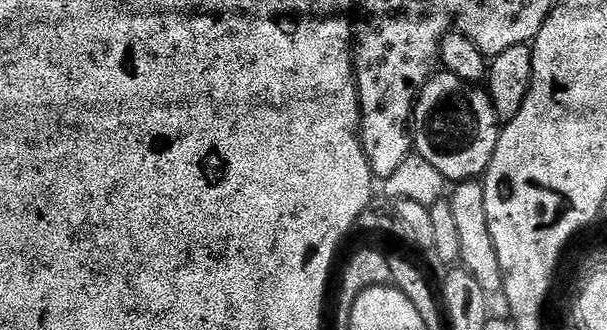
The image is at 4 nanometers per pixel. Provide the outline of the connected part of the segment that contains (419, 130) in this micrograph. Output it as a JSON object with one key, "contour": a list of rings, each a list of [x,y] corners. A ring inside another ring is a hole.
{"contour":[[[436,71],[415,100],[414,151],[449,182],[482,177],[493,158],[493,150],[497,150],[500,131],[501,121],[493,110],[490,94],[451,72]]]}

